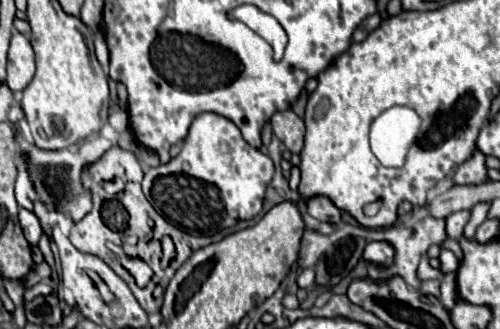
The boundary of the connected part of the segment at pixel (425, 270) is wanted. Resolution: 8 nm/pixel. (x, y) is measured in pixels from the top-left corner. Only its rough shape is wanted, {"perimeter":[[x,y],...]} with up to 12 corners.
{"perimeter":[[421,258],[419,278],[439,278],[439,270],[429,266],[429,258]]}

